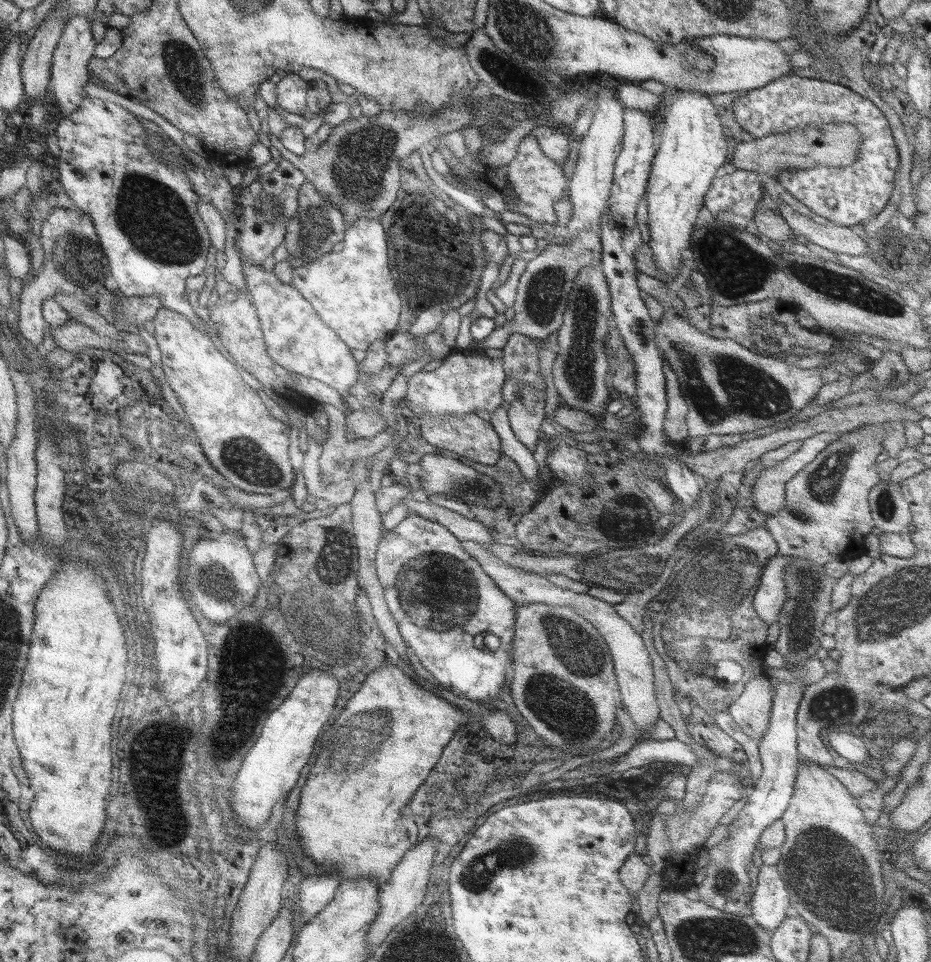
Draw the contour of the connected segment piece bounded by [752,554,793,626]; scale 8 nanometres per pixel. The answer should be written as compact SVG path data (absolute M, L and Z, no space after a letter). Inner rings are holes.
M775 555L762 568L759 584L752 598L757 616L767 625L773 624L782 604L788 599L783 580L785 567L793 558Z

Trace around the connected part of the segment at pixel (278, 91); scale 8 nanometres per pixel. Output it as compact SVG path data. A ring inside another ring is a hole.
M285 73L276 83L275 87L275 104L273 110L280 110L281 112L291 112L291 114L301 115L306 110L306 90L308 84L297 75L297 73Z

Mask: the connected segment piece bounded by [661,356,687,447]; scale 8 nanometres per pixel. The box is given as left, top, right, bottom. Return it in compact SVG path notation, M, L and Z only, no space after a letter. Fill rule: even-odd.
M661 356L661 370L664 376L664 388L667 400L662 430L671 444L680 447L682 442L685 441L685 437L687 437L685 425L687 406L683 399L681 399L675 373L671 372L663 356Z

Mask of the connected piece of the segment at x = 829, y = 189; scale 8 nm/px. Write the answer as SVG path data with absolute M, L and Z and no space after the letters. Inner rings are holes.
M785 75L761 88L745 91L744 95L740 95L733 101L731 108L735 120L754 139L800 129L809 123L816 125L819 123L830 125L847 123L857 129L862 141L856 159L849 166L843 168L811 167L805 170L789 168L775 177L775 182L779 183L794 199L797 199L797 202L814 212L819 221L845 227L857 225L868 218L874 218L895 198L896 186L893 183L897 175L898 156L887 121L883 113L871 101L861 97L849 87L829 81L829 79L824 81L817 78Z

